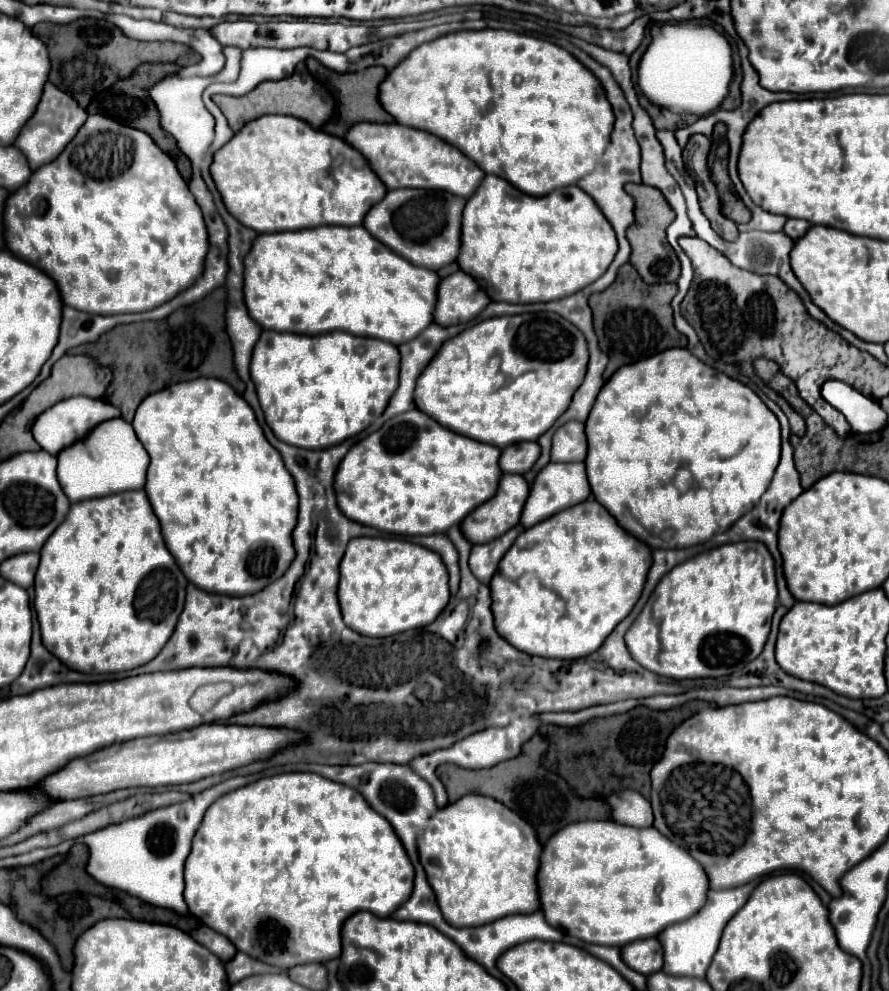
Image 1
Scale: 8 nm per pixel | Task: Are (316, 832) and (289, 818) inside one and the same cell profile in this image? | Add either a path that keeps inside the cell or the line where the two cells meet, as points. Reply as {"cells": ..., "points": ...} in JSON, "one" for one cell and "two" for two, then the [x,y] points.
{"cells":"one","points":[[293,819]]}

